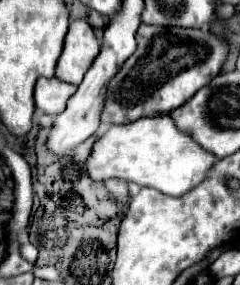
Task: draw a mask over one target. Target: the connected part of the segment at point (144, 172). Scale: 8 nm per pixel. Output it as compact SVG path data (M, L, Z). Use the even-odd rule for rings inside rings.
M156 115L126 125L110 125L104 133L98 133L84 169L92 181L124 179L140 187L158 189L166 195L182 195L202 183L214 163L214 155L202 151L198 143L178 131L170 115Z

